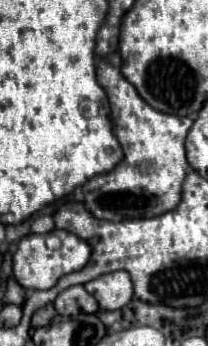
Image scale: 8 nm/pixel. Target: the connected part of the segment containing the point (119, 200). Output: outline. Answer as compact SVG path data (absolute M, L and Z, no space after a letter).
M110 53L100 59L96 79L108 95L110 117L114 133L124 149L124 159L116 165L116 169L100 177L92 177L82 185L84 207L92 217L104 221L156 217L172 211L180 203L180 189L188 171L184 139L192 127L192 119L180 119L152 109L120 73L118 53Z

